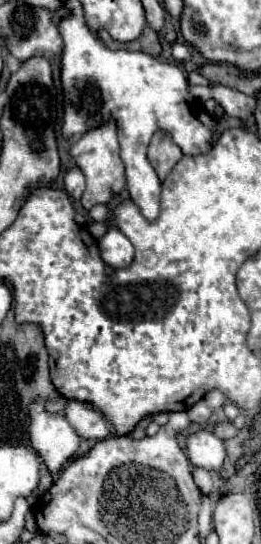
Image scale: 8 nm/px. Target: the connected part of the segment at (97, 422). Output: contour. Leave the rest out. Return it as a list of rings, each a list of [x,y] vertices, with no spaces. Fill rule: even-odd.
[[[68,401],[64,413],[79,436],[86,439],[106,439],[108,437],[106,419],[98,409],[92,409],[82,401]]]

